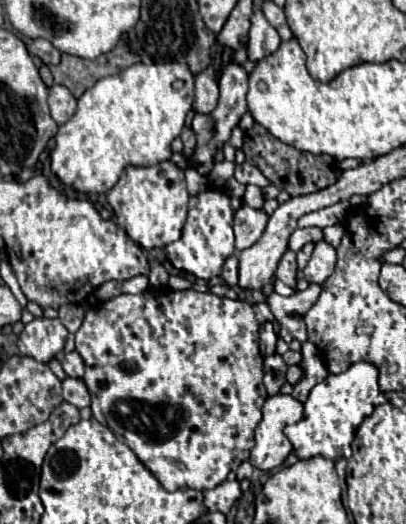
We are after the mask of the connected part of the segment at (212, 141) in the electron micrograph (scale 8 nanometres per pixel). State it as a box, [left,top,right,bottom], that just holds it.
[193,61,247,175]

